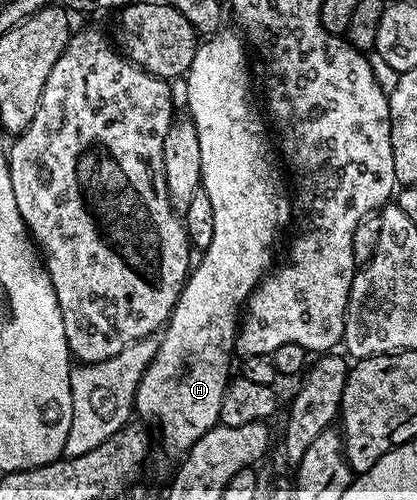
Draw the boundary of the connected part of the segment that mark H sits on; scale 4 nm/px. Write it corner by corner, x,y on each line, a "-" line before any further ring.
222,29
198,42
195,61
191,61
189,73
184,76
187,81
184,106
187,108
187,115
194,121
195,132
199,137
202,158
200,186
207,197
211,197
211,206
215,212
215,233
211,233
211,245
200,252
201,260
198,263
196,260
195,266
190,270
179,301
163,328
158,352
137,387
136,414
154,415
161,426
162,437
169,439
171,446
181,447
180,449
187,449
192,443
199,441
203,433
218,426
223,393
231,378
229,354
232,356
235,351
239,316
257,284
270,270
269,262
273,259
273,251
269,246
280,233
281,226
288,221
289,207
291,211
290,196
289,199
285,196
285,187
277,172
279,159
275,154
274,144
273,147
269,144
269,135
265,132
266,120
253,104
253,91
249,88
250,56
247,54
247,44
236,30
233,31

